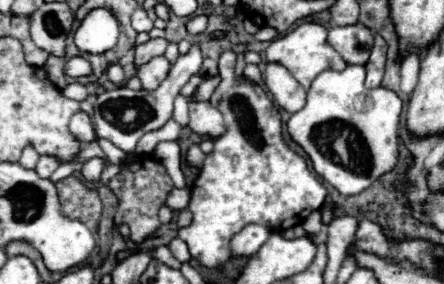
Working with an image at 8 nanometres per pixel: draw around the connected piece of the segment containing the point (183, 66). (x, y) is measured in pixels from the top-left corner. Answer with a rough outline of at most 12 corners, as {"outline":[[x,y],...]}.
{"outline":[[198,44],[154,92],[114,88],[94,102],[96,134],[124,152],[172,118],[202,68]]}

